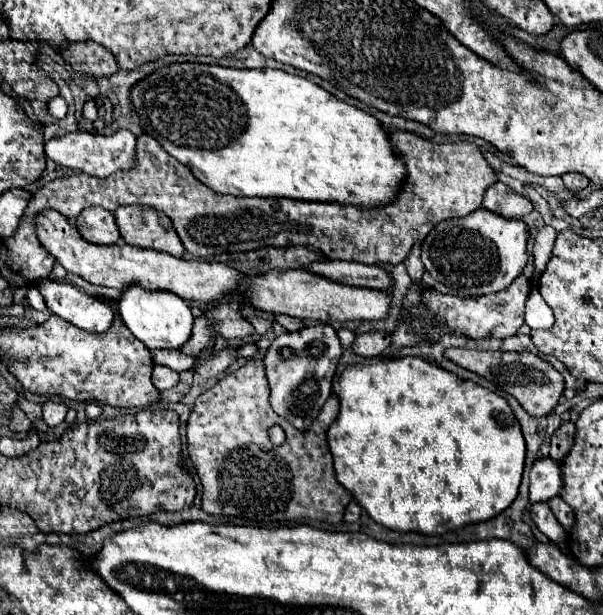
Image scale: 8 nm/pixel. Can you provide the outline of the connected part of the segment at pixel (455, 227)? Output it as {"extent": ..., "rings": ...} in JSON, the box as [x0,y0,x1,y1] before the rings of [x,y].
{"extent":[422,209,528,295],"rings":[[[478,209],[468,217],[448,219],[436,225],[422,243],[422,263],[426,271],[458,295],[488,295],[506,289],[524,269],[528,255],[528,225],[522,219],[506,219],[488,209]]]}

